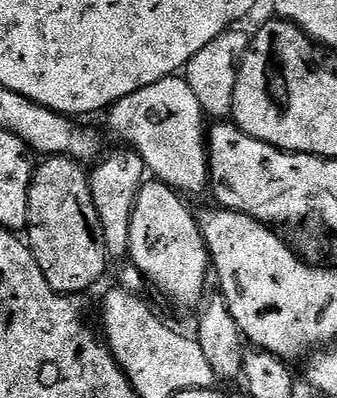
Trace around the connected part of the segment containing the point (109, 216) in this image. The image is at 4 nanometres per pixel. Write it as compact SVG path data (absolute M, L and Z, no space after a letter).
M120 147L117 153L108 155L95 166L96 170L91 170L88 182L94 195L94 207L98 207L98 219L102 219L102 235L106 239L108 256L124 259L128 257L130 247L130 219L134 215L138 191L146 180L146 170L143 159L131 148Z

